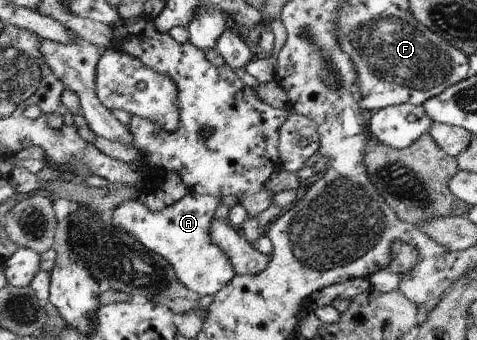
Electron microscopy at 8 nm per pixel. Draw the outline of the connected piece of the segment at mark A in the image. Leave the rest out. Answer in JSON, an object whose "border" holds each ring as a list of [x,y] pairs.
{"border":[[[189,191],[178,201],[168,202],[168,205],[162,210],[150,211],[143,203],[134,200],[124,200],[118,208],[115,208],[109,215],[107,215],[107,221],[111,223],[111,226],[130,234],[134,240],[137,240],[138,245],[142,249],[155,252],[165,259],[176,269],[177,278],[184,284],[186,288],[196,292],[202,296],[210,296],[215,294],[219,290],[222,290],[224,286],[228,285],[230,281],[236,276],[236,271],[233,268],[231,259],[227,252],[223,249],[220,250],[214,240],[211,237],[211,231],[213,230],[212,216],[216,212],[216,208],[221,204],[221,197],[214,195],[201,195]]]}

